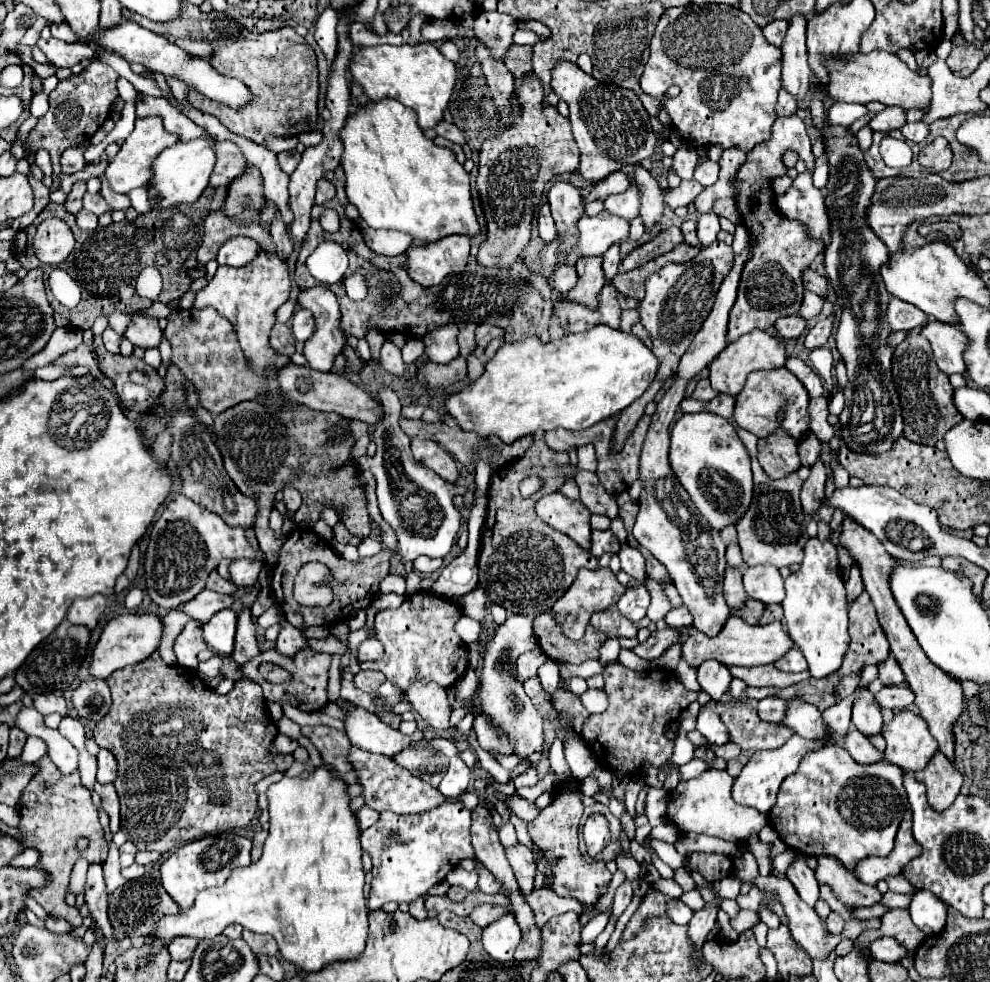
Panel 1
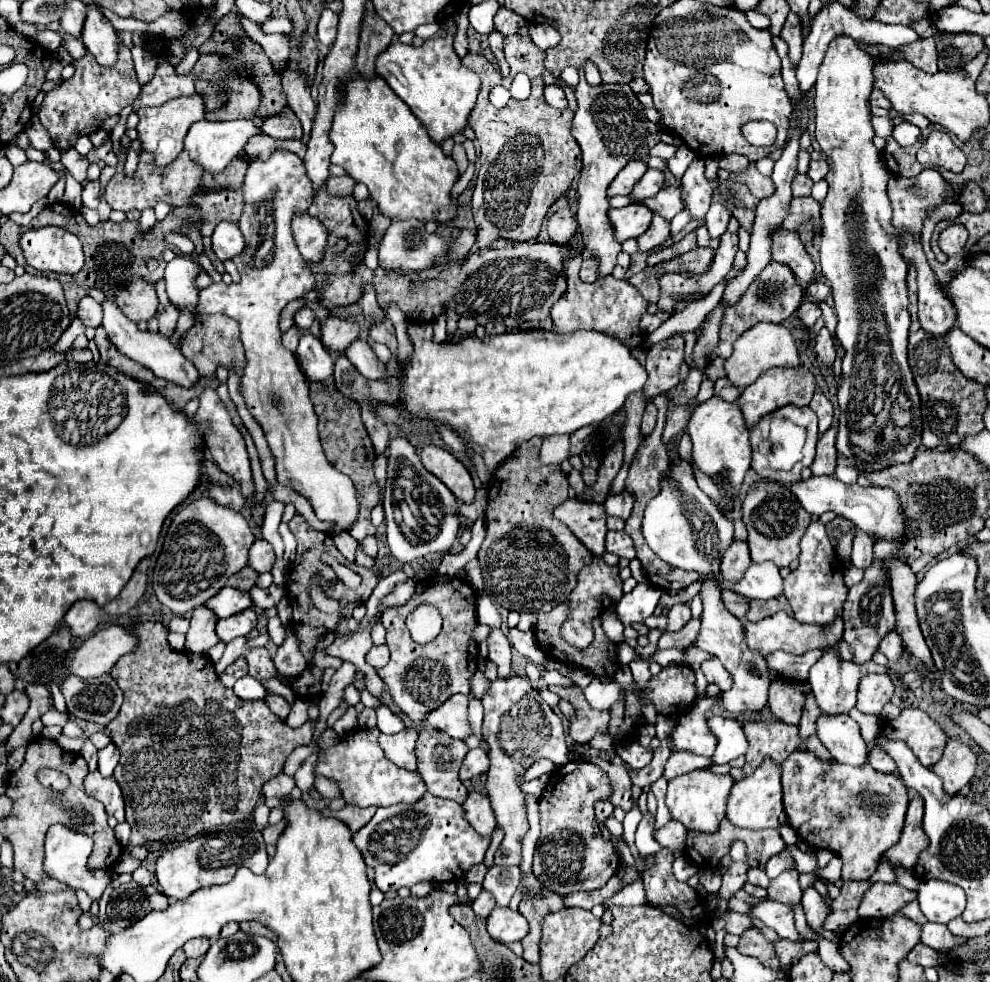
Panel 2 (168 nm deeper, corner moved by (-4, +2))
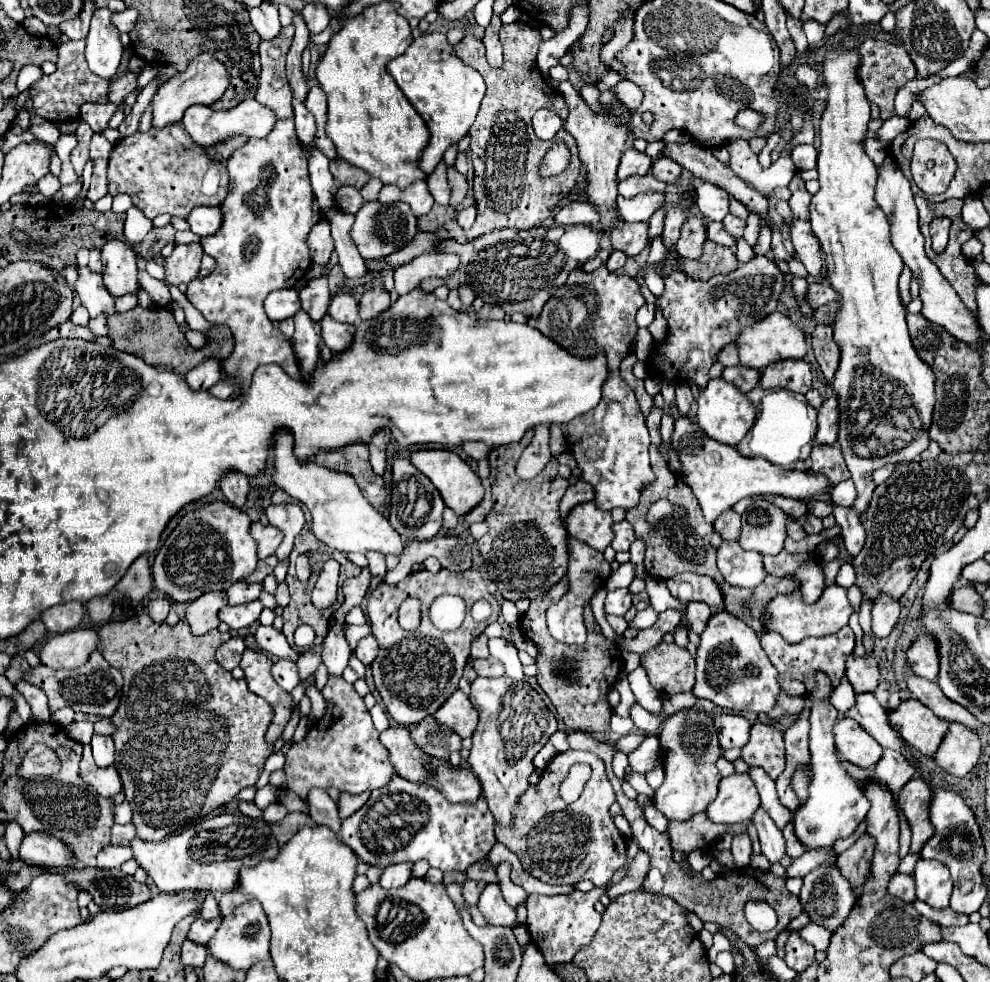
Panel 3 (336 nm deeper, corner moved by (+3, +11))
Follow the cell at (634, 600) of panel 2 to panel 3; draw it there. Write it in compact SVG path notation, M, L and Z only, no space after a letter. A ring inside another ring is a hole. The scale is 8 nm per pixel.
M627 588L613 590L607 594L607 600L605 600L605 612L607 614L623 616L629 608L631 608L631 592Z

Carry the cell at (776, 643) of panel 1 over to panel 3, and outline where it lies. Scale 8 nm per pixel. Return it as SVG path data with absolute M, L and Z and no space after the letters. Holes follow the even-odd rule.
M833 584L823 590L823 596L815 604L803 604L799 600L799 592L791 594L779 594L777 598L767 604L767 628L769 632L779 632L787 642L801 642L807 636L827 636L839 632L843 626L847 626L849 616L853 614L853 606L847 598L847 588Z

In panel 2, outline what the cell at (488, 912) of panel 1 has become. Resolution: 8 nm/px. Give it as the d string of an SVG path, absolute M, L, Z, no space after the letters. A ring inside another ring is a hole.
M482 891L482 893L474 899L474 903L472 903L472 911L474 911L478 917L488 917L490 911L494 909L494 905L496 905L494 897L492 897L488 891Z

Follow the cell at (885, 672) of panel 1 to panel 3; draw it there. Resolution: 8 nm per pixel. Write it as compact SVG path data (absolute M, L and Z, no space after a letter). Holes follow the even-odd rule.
M879 594L871 610L871 628L877 638L887 638L899 620L899 602L887 594Z

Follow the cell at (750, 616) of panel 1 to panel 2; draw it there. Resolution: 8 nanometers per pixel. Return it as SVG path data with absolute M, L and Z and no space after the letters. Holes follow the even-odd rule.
M724 589L724 591L722 591L722 599L724 599L726 609L728 609L732 615L736 615L738 619L744 619L744 617L746 617L746 613L748 613L748 599L746 599L746 597L742 597L742 595L734 593L734 591Z

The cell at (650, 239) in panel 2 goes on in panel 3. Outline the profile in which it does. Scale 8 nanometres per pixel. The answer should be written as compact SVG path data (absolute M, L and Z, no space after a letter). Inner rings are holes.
M623 222L619 228L611 230L611 246L627 256L637 256L647 246L647 222Z

